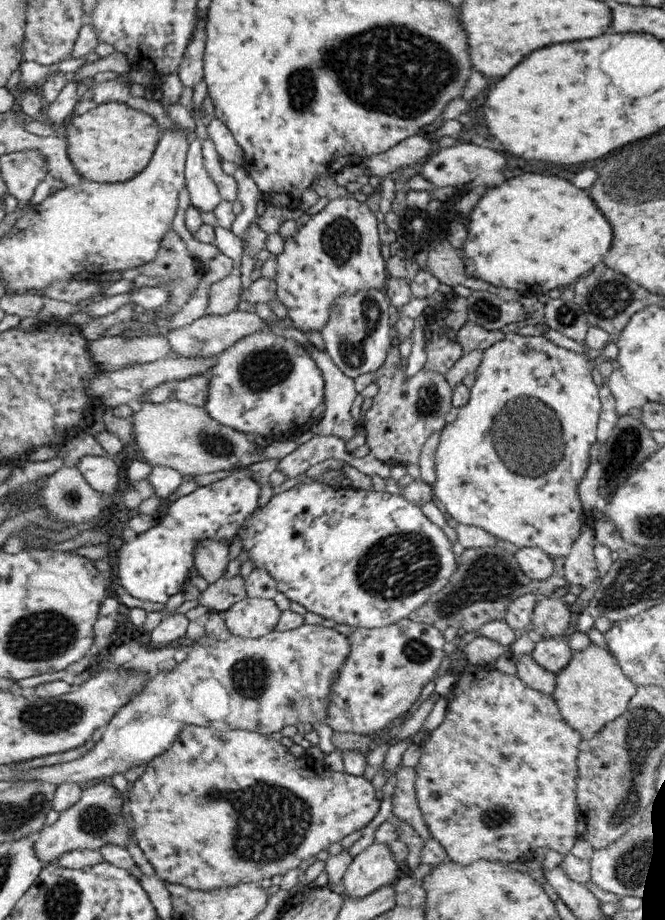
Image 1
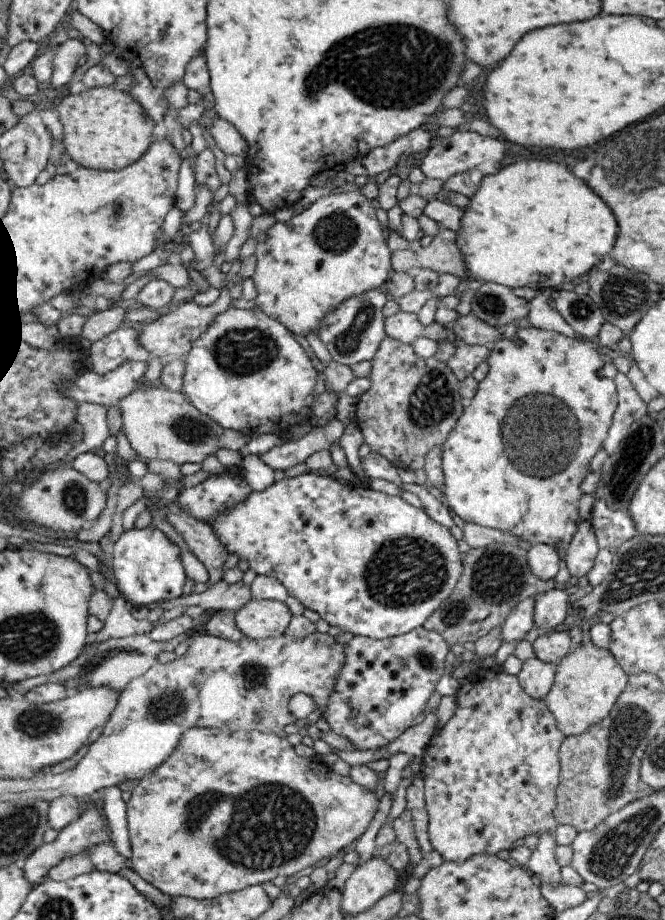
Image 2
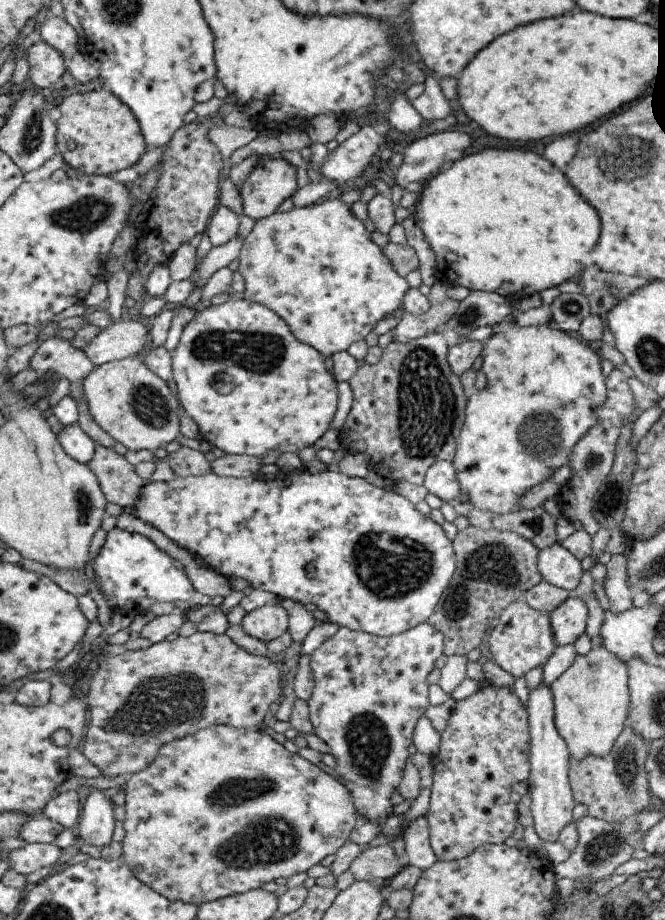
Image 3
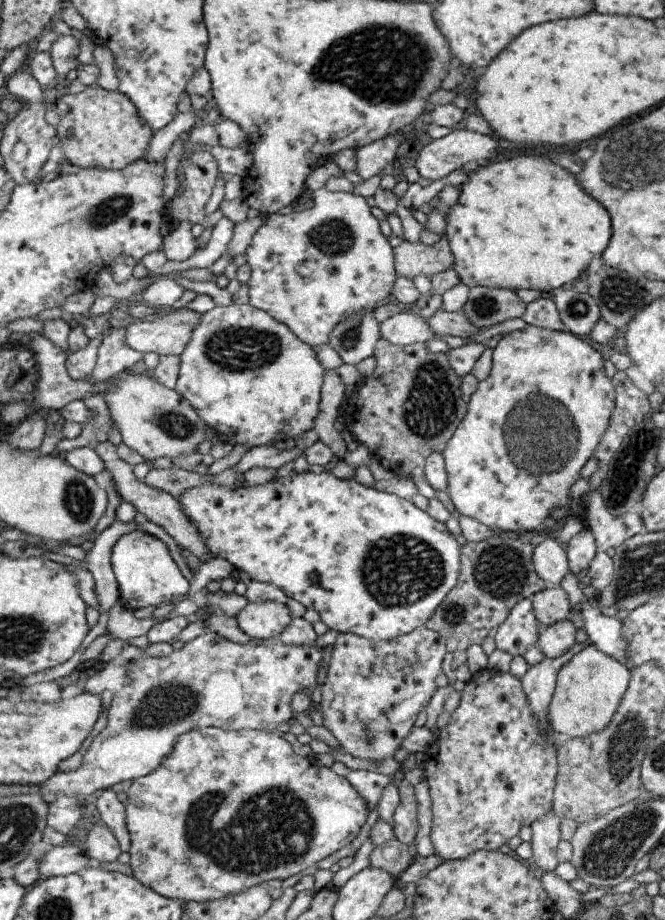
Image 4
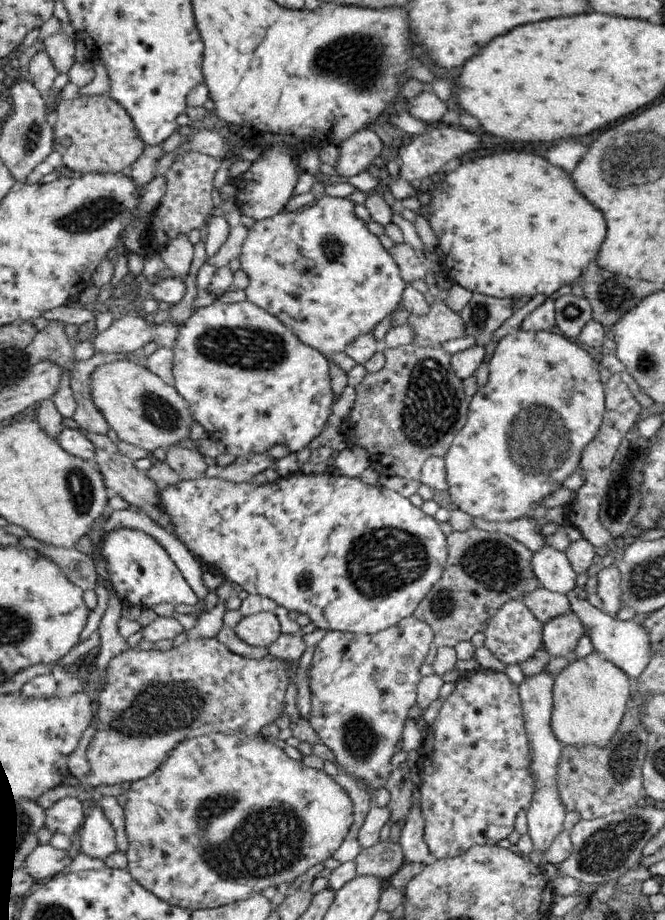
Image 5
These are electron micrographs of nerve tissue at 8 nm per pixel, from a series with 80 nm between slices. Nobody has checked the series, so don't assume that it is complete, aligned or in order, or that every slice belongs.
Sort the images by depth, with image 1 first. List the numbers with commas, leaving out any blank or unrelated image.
1, 2, 4, 5, 3

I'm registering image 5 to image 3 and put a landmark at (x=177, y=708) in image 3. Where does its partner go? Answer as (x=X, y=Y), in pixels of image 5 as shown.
(x=176, y=712)

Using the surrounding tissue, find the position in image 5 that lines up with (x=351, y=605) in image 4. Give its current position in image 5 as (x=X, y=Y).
(x=340, y=604)

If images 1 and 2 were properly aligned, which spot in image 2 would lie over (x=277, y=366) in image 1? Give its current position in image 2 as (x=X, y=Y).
(x=257, y=352)

